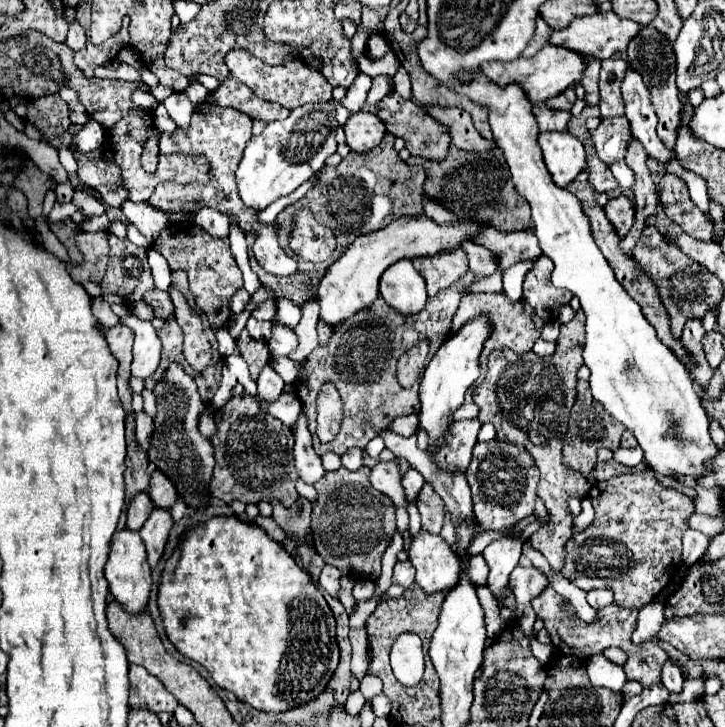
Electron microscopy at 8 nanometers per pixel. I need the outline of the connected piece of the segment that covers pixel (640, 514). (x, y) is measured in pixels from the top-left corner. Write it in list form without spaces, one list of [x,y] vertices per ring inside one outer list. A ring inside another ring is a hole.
[[[650,469],[598,481],[592,485],[588,497],[594,503],[596,517],[586,529],[572,531],[572,537],[566,543],[566,559],[560,573],[584,591],[602,587],[612,589],[614,603],[622,607],[644,607],[652,603],[682,565],[682,535],[688,529],[690,515],[694,513],[694,501],[676,489],[662,487]]]

